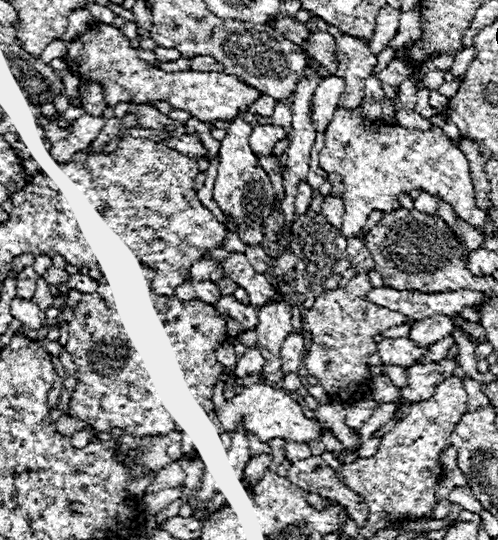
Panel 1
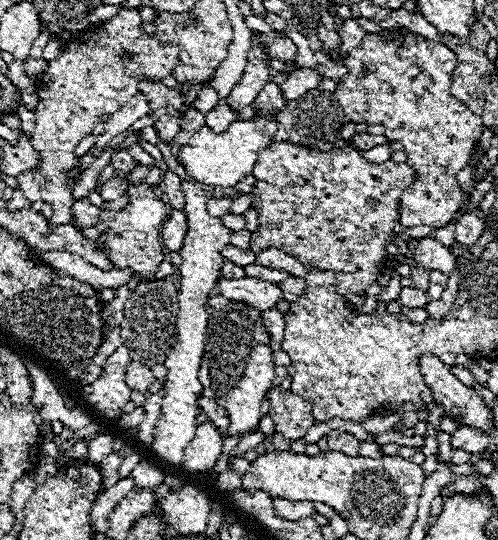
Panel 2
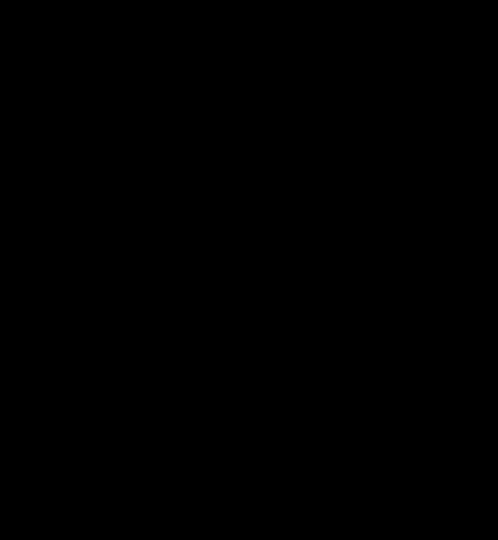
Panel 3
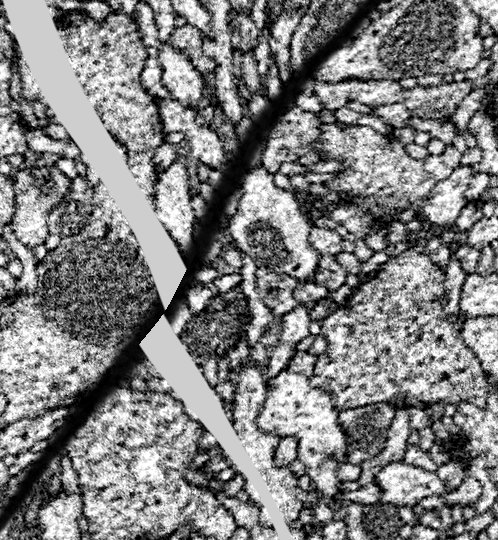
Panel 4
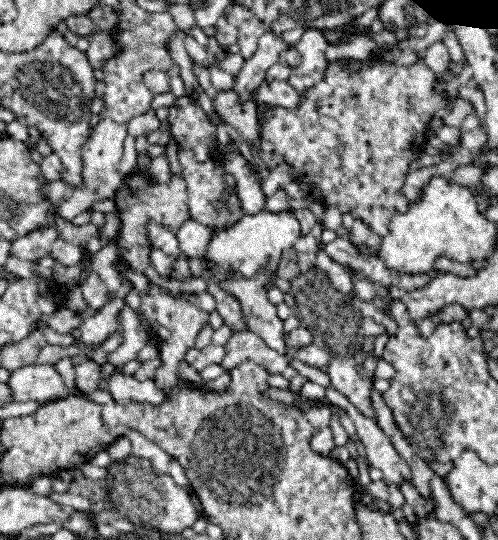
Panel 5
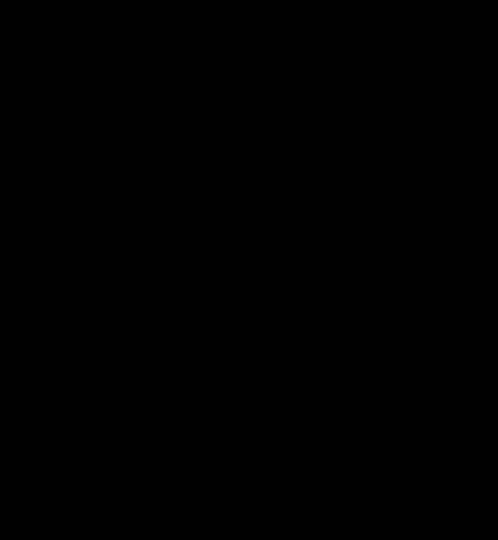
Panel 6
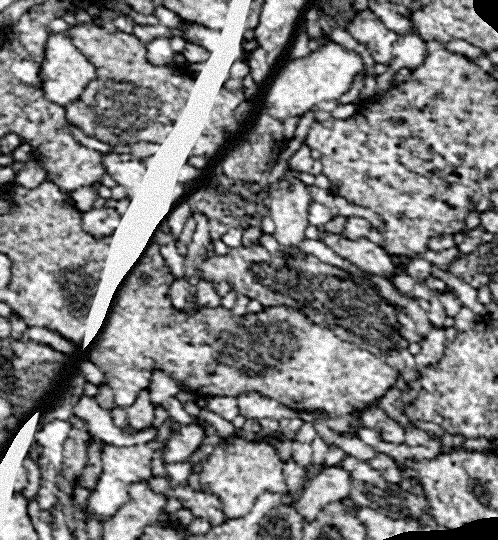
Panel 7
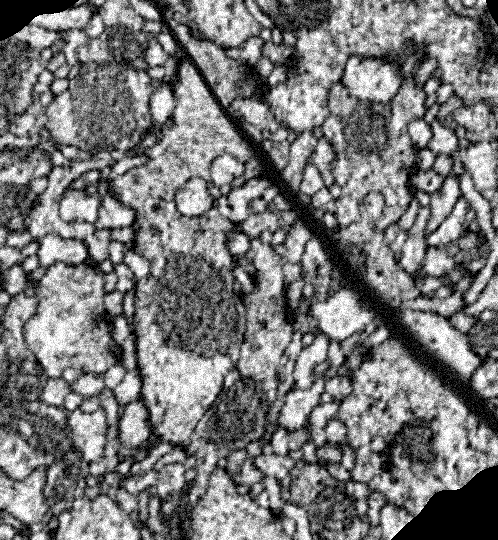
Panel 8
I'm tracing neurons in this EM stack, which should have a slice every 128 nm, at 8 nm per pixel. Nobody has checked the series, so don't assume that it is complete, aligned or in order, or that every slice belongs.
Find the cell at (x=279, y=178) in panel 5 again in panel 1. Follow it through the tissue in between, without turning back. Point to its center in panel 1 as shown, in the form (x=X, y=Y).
(x=208, y=270)

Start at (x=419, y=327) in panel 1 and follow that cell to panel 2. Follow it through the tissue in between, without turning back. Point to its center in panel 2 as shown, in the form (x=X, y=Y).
(x=90, y=78)

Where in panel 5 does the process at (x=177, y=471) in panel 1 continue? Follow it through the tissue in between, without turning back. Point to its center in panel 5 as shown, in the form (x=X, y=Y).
(x=488, y=69)

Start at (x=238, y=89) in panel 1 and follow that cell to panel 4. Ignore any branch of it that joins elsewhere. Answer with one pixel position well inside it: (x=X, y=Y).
(x=432, y=32)

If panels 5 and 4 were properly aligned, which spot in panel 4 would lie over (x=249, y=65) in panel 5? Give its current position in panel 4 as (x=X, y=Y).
(x=480, y=226)

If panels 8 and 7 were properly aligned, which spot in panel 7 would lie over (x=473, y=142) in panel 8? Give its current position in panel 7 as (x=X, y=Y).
(x=174, y=14)

